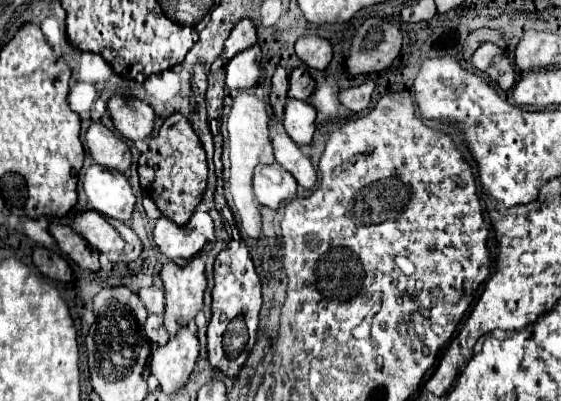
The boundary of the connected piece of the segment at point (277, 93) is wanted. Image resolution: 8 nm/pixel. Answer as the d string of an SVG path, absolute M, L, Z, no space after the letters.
M277 65L273 79L271 79L271 107L273 107L277 121L281 119L281 113L285 109L287 91L289 91L289 71L285 67Z

